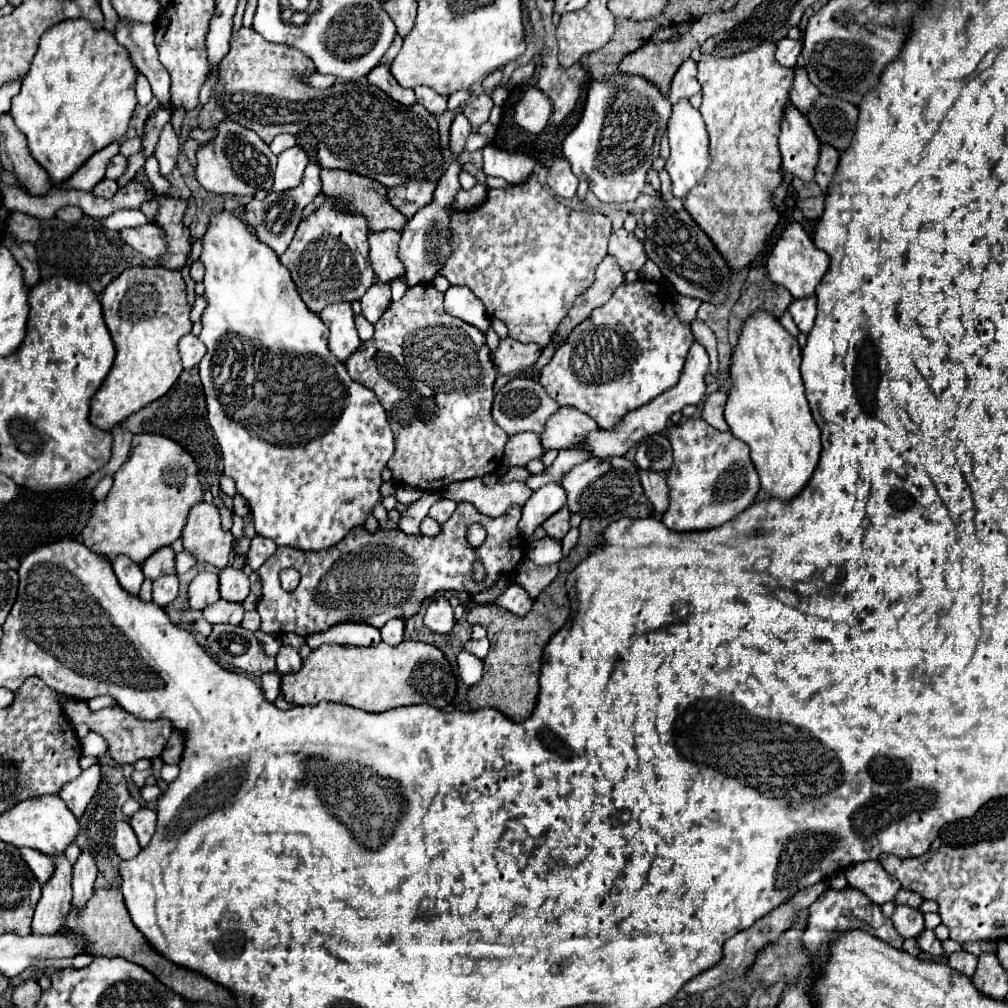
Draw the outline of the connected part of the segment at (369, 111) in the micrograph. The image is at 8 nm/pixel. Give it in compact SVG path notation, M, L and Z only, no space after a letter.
M241 27L241 31L235 33L235 35L231 37L231 49L229 49L225 61L219 65L219 73L221 73L221 77L219 77L219 87L217 87L217 91L211 95L209 103L203 105L201 115L199 115L199 127L201 127L201 129L211 129L211 127L215 127L219 121L223 121L223 119L233 119L235 123L245 125L247 129L253 129L265 143L271 143L273 137L277 137L279 133L297 135L297 133L309 129L309 131L315 133L315 137L317 137L317 143L319 143L319 161L321 161L321 167L323 167L323 169L353 171L353 173L371 177L371 179L375 179L375 181L379 181L379 183L383 183L383 185L387 185L387 187L397 187L397 185L401 185L401 183L405 183L405 181L409 181L409 179L437 179L437 177L441 175L443 153L441 153L441 145L439 145L437 121L435 121L435 117L433 117L423 105L415 103L415 105L409 105L409 107L407 107L407 105L399 105L397 101L391 101L391 99L385 101L385 93L383 93L381 89L373 87L373 85L369 85L369 83L341 83L341 81L339 81L339 83L335 83L335 85L329 87L329 89L315 89L315 87L311 87L309 83L305 83L305 81L301 79L301 77L307 77L307 75L313 73L313 71L315 71L315 69L313 69L313 61L309 61L309 57L305 57L301 51L297 51L297 49L293 49L293 47L269 43L269 41L265 41L253 27Z

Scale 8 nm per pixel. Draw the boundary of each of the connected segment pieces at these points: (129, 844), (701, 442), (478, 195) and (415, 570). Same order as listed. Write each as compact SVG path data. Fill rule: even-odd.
M119 821L115 827L115 851L123 859L133 859L141 851L137 835L131 831L129 821Z
M687 419L669 429L669 441L673 447L673 467L667 483L671 489L671 505L663 515L663 523L677 533L715 529L741 511L745 511L757 491L759 477L749 459L749 447L733 437L713 429L703 419Z
M479 183L469 191L459 191L457 199L455 199L455 205L457 205L459 211L467 211L467 209L473 209L473 207L481 205L485 201L485 195L487 195L487 185Z
M459 503L453 517L443 523L443 529L437 537L425 537L425 535L405 535L403 531L381 531L369 533L365 527L353 529L345 541L339 541L335 547L325 551L299 551L293 547L279 547L269 561L265 561L259 569L261 583L263 583L263 597L257 603L257 611L261 615L261 631L269 635L283 635L283 633L297 633L301 637L323 633L331 629L333 625L353 621L353 623L367 623L377 629L385 625L389 619L409 619L415 613L419 613L421 603L427 597L433 597L439 591L465 591L465 593L479 593L487 587L491 587L503 573L513 573L521 557L525 555L525 541L517 533L517 523L521 517L521 507L511 507L501 517L485 517L483 513L477 513L477 509L469 503ZM479 523L487 531L487 537L483 545L473 549L467 541L467 529ZM481 561L485 567L485 579L481 583L473 581L473 563ZM283 569L297 569L301 573L301 583L295 591L287 593L283 587L279 587L279 573Z

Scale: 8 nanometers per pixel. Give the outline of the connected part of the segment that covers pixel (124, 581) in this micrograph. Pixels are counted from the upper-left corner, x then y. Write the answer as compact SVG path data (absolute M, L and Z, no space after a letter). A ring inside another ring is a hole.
M115 557L111 561L111 567L113 567L113 573L119 581L119 585L131 593L131 595L137 595L139 589L141 589L141 583L143 583L143 573L141 573L141 567L135 565L133 561L129 561L129 557Z

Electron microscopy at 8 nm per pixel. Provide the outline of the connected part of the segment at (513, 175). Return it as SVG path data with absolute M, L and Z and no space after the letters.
M489 143L483 149L483 171L487 175L503 177L511 185L525 181L533 173L533 167L535 167L535 161L529 159L527 155L521 155L521 153L511 155L507 151L497 149L493 143Z

